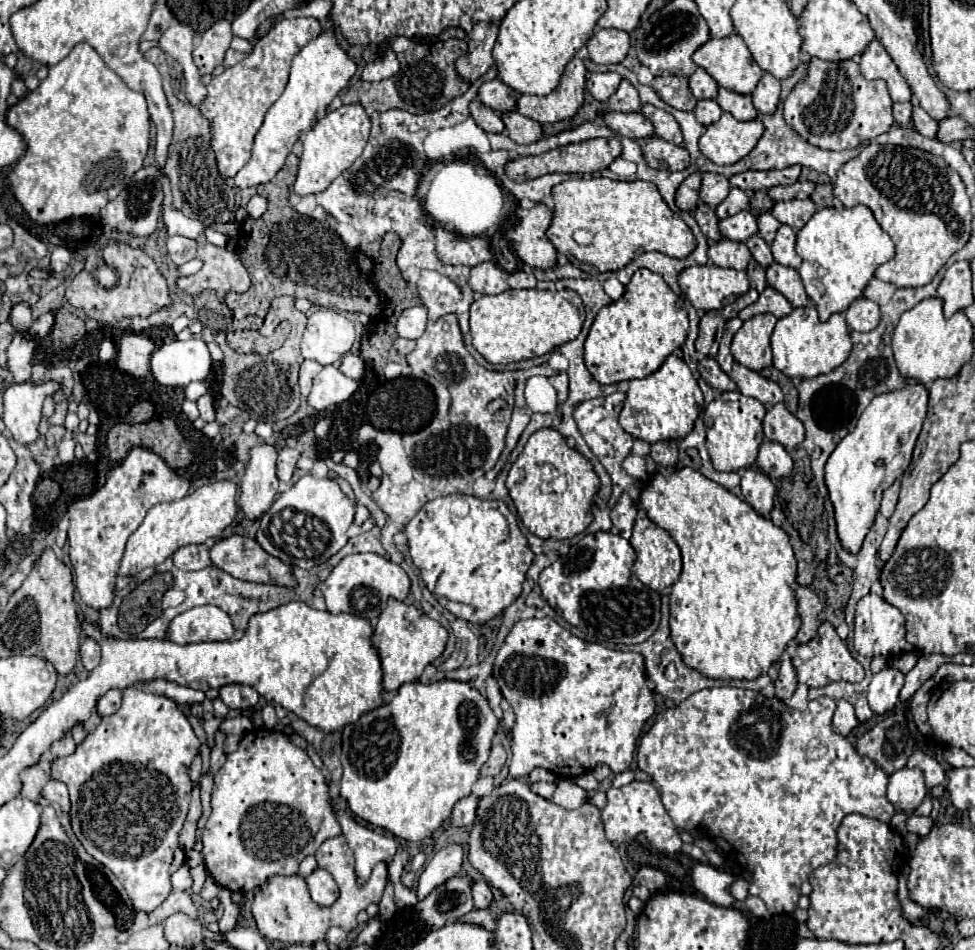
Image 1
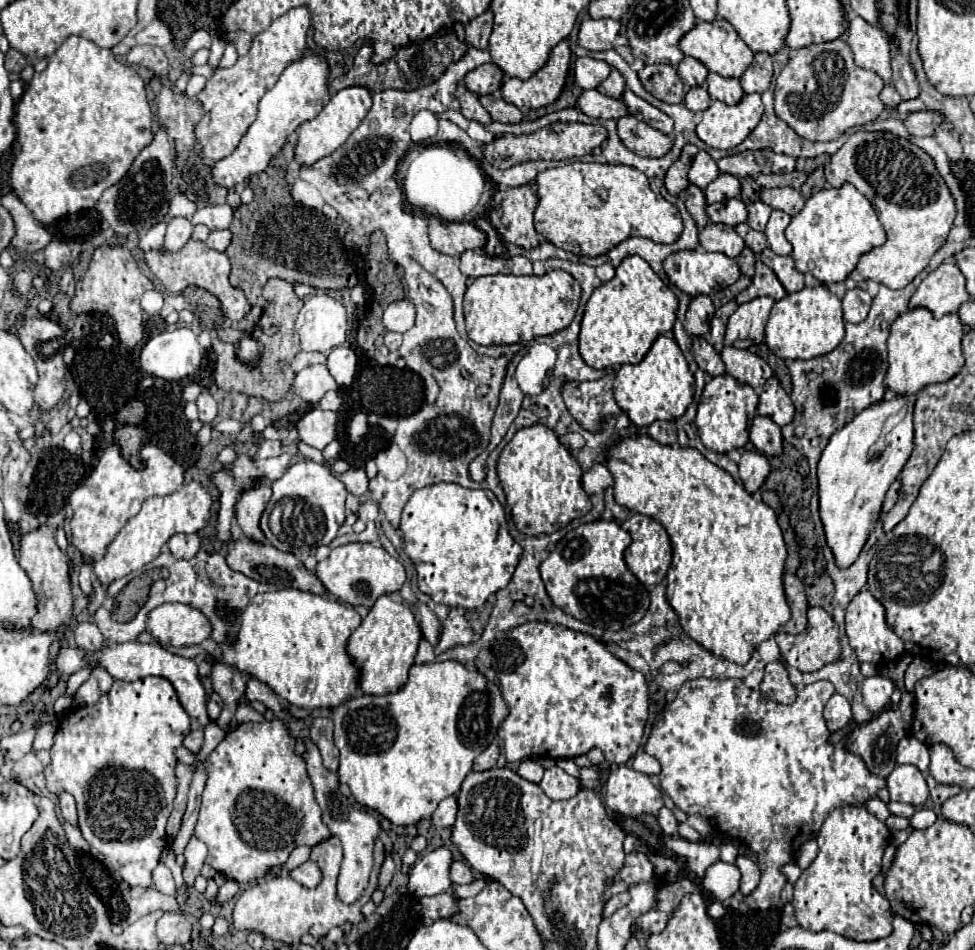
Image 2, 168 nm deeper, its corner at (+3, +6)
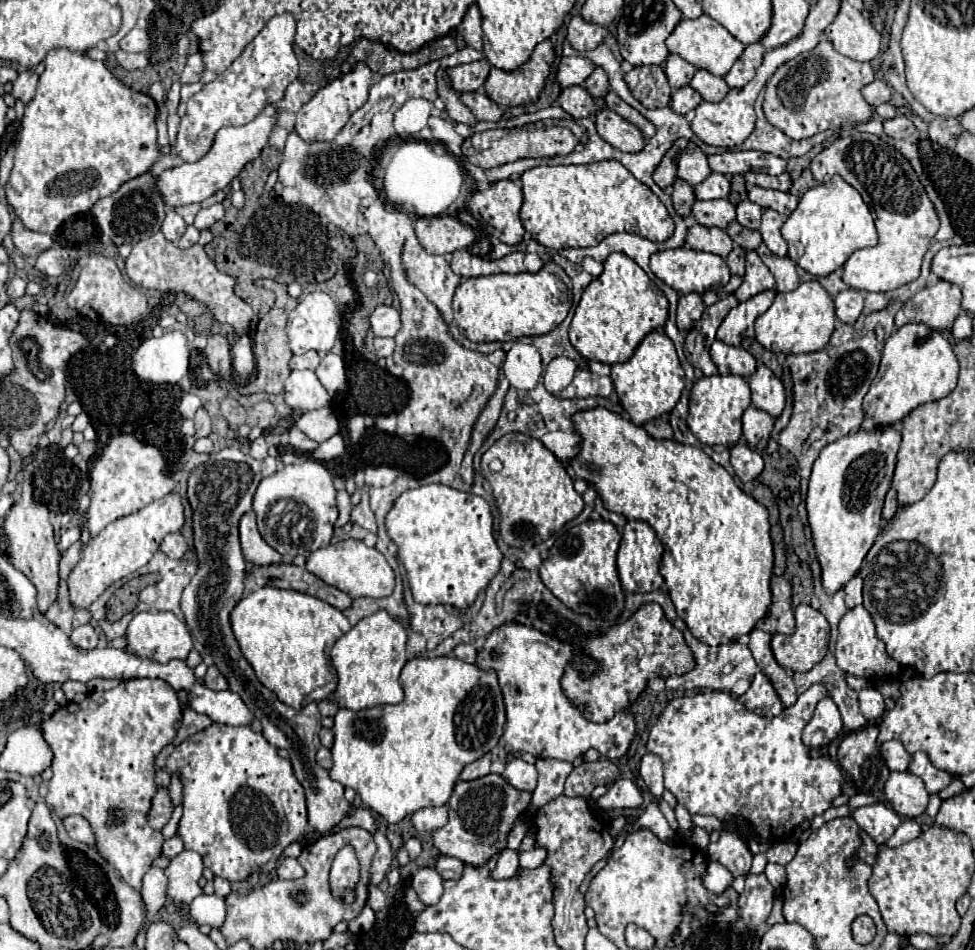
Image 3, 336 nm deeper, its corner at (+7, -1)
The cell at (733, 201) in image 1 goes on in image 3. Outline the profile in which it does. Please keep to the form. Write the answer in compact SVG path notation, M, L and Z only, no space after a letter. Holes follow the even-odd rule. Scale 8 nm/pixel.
M711 173L705 181L695 185L695 197L697 199L727 199L729 197L731 183L721 173Z

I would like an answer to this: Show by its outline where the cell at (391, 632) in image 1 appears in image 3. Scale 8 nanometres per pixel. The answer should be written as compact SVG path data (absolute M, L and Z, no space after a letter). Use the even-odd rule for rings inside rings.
M377 611L361 619L349 633L345 633L331 649L331 663L339 675L339 685L333 693L337 707L361 711L375 705L401 703L403 689L399 685L399 673L407 663L405 643L407 633L403 625L387 611Z

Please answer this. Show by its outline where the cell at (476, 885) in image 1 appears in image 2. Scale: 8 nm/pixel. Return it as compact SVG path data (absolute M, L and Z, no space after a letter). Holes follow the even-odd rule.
M453 862L451 864L451 882L453 884L471 884L473 878L473 870L469 864L465 862Z

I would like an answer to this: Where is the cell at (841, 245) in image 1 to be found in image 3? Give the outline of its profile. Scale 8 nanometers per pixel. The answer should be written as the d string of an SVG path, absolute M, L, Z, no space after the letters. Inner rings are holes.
M835 175L831 181L811 187L801 199L797 209L787 217L781 229L791 249L791 259L815 277L829 275L839 269L851 253L877 243L877 229L867 203L861 193Z

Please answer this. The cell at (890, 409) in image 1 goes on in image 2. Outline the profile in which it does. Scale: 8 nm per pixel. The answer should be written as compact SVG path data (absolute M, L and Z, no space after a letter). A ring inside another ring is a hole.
M897 394L891 400L875 402L863 412L859 412L845 428L837 430L821 454L819 468L817 468L819 514L821 514L823 528L825 528L827 544L835 554L837 566L841 568L847 568L857 560L863 544L867 542L869 534L873 532L877 524L885 492L889 490L891 482L899 476L899 472L903 470L905 462L909 460L913 452L913 410L915 410L915 396Z

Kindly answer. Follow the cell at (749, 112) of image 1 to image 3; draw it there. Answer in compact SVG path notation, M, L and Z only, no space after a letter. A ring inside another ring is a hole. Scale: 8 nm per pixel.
M697 69L689 85L691 85L705 101L713 101L713 103L721 101L721 99L727 95L727 91L729 91L729 87L727 87L727 83L723 81L723 77L717 77L717 75L713 75L713 73L705 71L705 69Z

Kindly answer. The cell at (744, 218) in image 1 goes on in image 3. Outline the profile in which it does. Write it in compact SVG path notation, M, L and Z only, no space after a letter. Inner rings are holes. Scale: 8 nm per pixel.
M727 199L695 201L691 213L697 219L697 223L701 223L705 227L725 229L731 221L735 221L735 207Z

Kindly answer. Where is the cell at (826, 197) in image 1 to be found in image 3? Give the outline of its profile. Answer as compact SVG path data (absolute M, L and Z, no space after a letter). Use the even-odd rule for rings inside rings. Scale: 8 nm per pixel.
M803 169L803 173L793 181L790 193L801 197L801 195L803 195L807 189L811 189L811 187L815 187L815 179L813 179L813 175L811 175L811 171L809 171L809 169Z

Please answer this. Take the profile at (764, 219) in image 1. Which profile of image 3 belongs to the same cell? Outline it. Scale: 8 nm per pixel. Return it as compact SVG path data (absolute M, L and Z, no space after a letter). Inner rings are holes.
M741 201L737 205L737 221L747 229L759 229L763 209L751 201Z

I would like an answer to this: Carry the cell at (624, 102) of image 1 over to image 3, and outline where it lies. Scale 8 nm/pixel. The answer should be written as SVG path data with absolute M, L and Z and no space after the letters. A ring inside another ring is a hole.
M595 67L593 73L591 73L591 77L587 77L587 81L583 83L583 87L587 89L587 93L591 97L595 97L595 99L603 97L607 93L607 75L603 73L603 69Z

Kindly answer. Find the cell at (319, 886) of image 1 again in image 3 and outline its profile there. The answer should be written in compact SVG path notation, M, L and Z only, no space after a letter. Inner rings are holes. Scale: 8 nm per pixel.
M285 857L285 859L281 859L281 863L277 867L277 875L279 875L279 879L299 879L305 875L305 869L297 863L297 859Z

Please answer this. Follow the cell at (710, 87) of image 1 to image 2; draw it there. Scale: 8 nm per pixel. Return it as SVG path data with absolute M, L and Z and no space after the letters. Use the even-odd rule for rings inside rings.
M685 58L679 66L677 66L677 74L679 78L683 80L683 84L687 88L695 88L695 86L705 86L705 80L707 80L707 74L709 70L695 58Z

